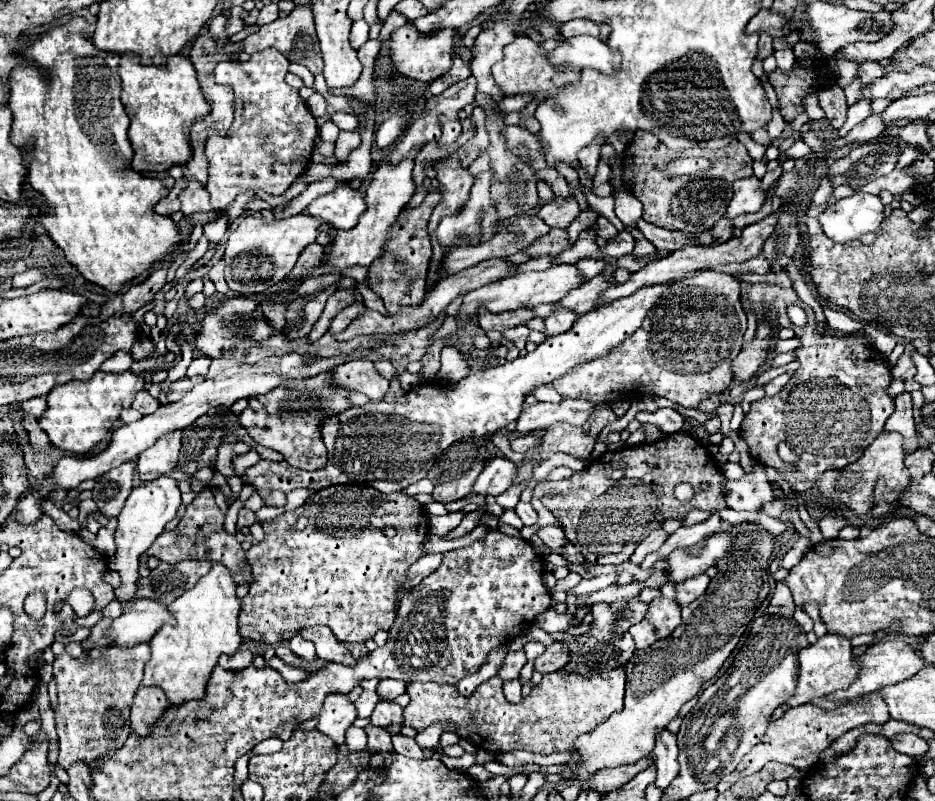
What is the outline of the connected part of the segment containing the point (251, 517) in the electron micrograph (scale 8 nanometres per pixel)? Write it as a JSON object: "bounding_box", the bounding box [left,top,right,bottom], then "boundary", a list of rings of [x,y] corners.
{"bounding_box":[238,508,258,530],"boundary":[[[242,508],[240,510],[240,514],[238,514],[238,530],[242,530],[242,528],[248,528],[248,526],[252,526],[252,524],[256,524],[258,520],[256,520],[256,514],[252,512],[252,510],[248,510],[248,508]]]}

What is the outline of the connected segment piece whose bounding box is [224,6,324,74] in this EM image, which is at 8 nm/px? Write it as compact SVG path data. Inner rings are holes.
M296 6L292 14L288 14L286 18L278 18L272 24L266 24L260 28L260 32L248 36L244 40L235 44L225 44L224 52L233 56L238 52L246 52L249 55L260 52L268 47L278 48L290 62L300 62L302 66L306 66L312 74L320 74L322 72L322 54L320 54L320 46L316 40L316 32L314 32L314 18L312 18L312 8L310 6Z

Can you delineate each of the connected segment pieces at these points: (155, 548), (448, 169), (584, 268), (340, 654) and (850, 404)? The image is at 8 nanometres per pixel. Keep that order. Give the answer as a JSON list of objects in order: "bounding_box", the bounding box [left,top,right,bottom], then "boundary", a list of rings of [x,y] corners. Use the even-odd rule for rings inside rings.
[{"bounding_box":[150,490,252,584],"boundary":[[[202,490],[196,494],[192,504],[186,508],[184,518],[172,532],[164,532],[156,538],[156,542],[150,546],[150,554],[156,556],[162,562],[180,562],[180,560],[212,560],[212,562],[222,562],[232,574],[236,576],[238,584],[252,584],[252,578],[242,576],[242,566],[246,564],[246,554],[238,540],[224,530],[224,514],[214,502],[214,494],[210,490]]]},{"bounding_box":[430,154,474,226],"boundary":[[[452,154],[450,160],[442,160],[436,166],[438,172],[438,182],[444,186],[442,192],[442,202],[434,208],[430,216],[430,226],[436,226],[444,216],[456,214],[468,200],[470,188],[474,184],[474,178],[468,174],[468,170],[460,168],[456,154]]]},{"bounding_box":[576,258,608,280],"boundary":[[[582,258],[582,260],[578,260],[578,262],[576,262],[578,270],[586,276],[586,280],[594,278],[596,274],[600,274],[600,272],[604,270],[604,266],[606,266],[606,264],[608,264],[606,260],[590,260],[590,258]]]},{"bounding_box":[300,626,356,666],"boundary":[[[312,626],[308,630],[300,630],[300,636],[314,642],[316,646],[316,656],[320,660],[328,660],[328,662],[338,662],[344,666],[352,666],[356,664],[356,660],[352,658],[350,650],[346,644],[338,642],[334,632],[328,626]]]},{"bounding_box":[740,284,894,492],"boundary":[[[750,284],[748,288],[748,300],[754,306],[756,312],[764,310],[768,314],[772,314],[780,326],[792,326],[790,318],[788,318],[788,306],[802,306],[802,310],[806,312],[806,326],[802,328],[794,328],[798,340],[802,342],[802,346],[796,350],[798,354],[798,362],[800,368],[796,370],[796,374],[792,376],[792,380],[788,382],[788,386],[784,386],[780,390],[780,394],[776,396],[764,396],[758,402],[752,402],[750,412],[744,416],[742,420],[742,428],[740,428],[740,436],[746,440],[750,456],[764,464],[764,466],[772,466],[776,468],[784,480],[790,484],[792,492],[806,492],[814,486],[814,482],[826,472],[826,470],[836,470],[836,468],[844,468],[852,462],[856,462],[864,448],[868,448],[880,434],[882,428],[886,424],[886,420],[892,416],[894,412],[894,400],[886,394],[888,386],[892,382],[890,376],[890,368],[884,362],[884,358],[870,348],[868,344],[860,342],[854,336],[842,336],[840,332],[830,334],[830,336],[820,336],[814,332],[814,312],[810,306],[806,306],[792,288],[780,288],[774,284]],[[778,444],[788,444],[800,458],[800,466],[790,466],[786,462],[782,462],[782,458],[778,456]]]}]

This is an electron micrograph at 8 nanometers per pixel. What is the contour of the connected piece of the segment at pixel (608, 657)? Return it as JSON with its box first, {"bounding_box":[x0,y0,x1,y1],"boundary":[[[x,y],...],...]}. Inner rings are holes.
{"bounding_box":[552,596,648,676],"boundary":[[[638,596],[636,600],[620,600],[614,604],[594,604],[592,606],[592,630],[584,636],[566,636],[566,634],[552,634],[556,640],[562,640],[568,648],[570,648],[570,662],[564,666],[566,672],[578,672],[582,676],[590,676],[594,672],[610,672],[622,664],[626,664],[626,660],[632,656],[634,648],[634,640],[628,634],[628,628],[636,622],[640,622],[648,612],[648,604],[642,602]]]}

